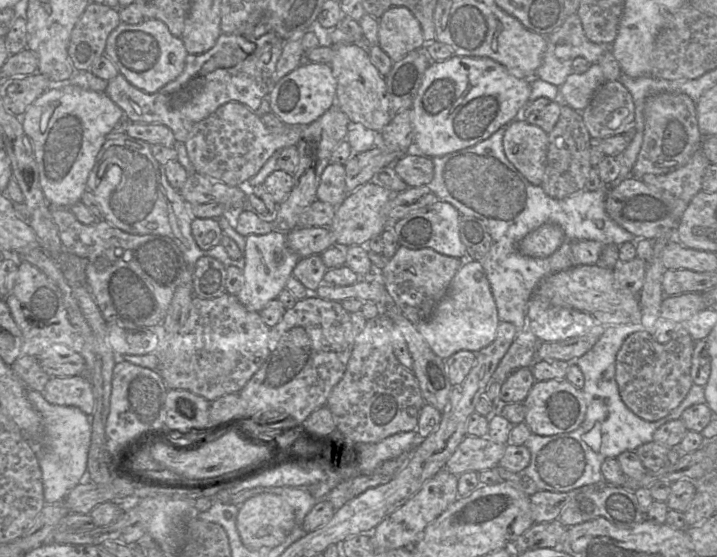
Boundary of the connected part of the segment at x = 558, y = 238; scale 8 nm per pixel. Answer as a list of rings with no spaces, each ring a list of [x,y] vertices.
[[[546,223],[528,233],[517,244],[518,251],[533,258],[546,258],[553,254],[565,241],[563,229]]]

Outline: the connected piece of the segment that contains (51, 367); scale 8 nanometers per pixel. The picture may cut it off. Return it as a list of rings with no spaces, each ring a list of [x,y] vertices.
[[[52,344],[43,350],[37,359],[42,369],[51,377],[76,376],[86,373],[85,360],[65,344]]]

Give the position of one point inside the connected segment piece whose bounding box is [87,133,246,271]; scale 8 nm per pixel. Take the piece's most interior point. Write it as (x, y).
(131, 186)

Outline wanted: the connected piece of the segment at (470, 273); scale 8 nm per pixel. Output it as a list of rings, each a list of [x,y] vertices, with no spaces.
[[[466,259],[430,317],[415,325],[433,352],[446,360],[460,350],[476,353],[488,346],[496,337],[499,322],[497,307],[481,261]]]

